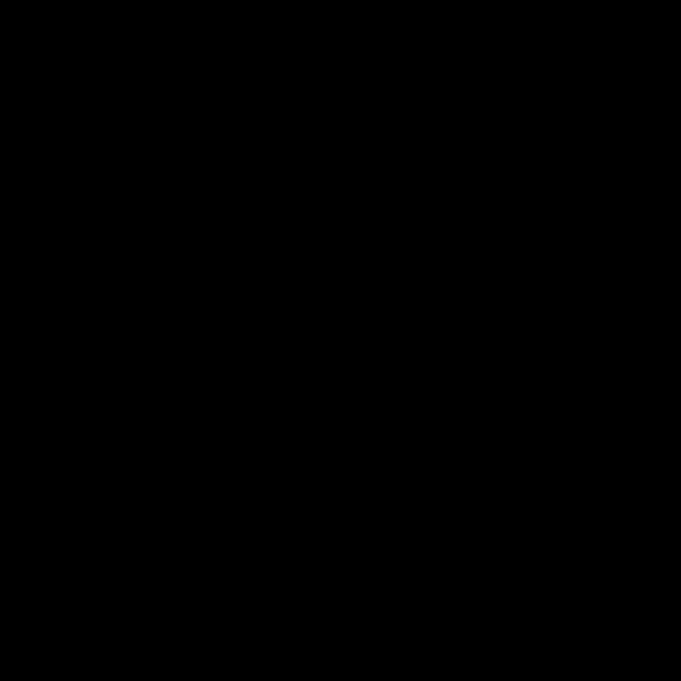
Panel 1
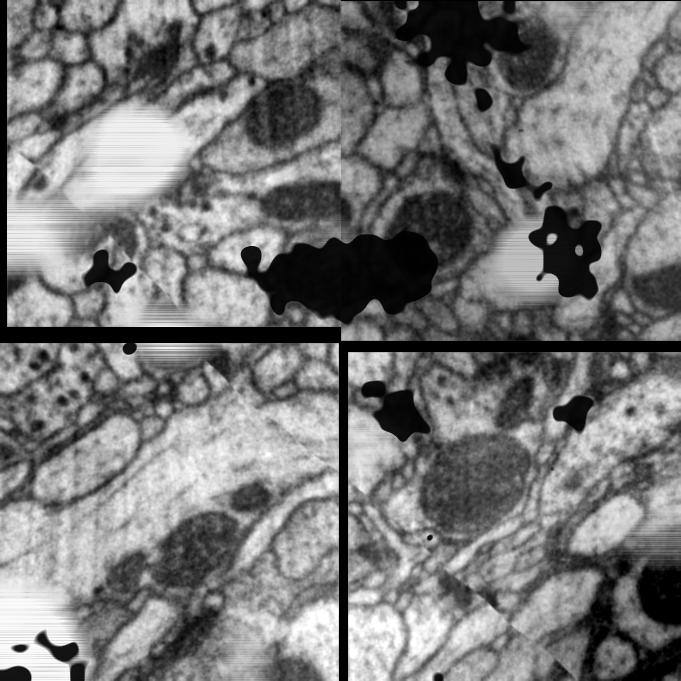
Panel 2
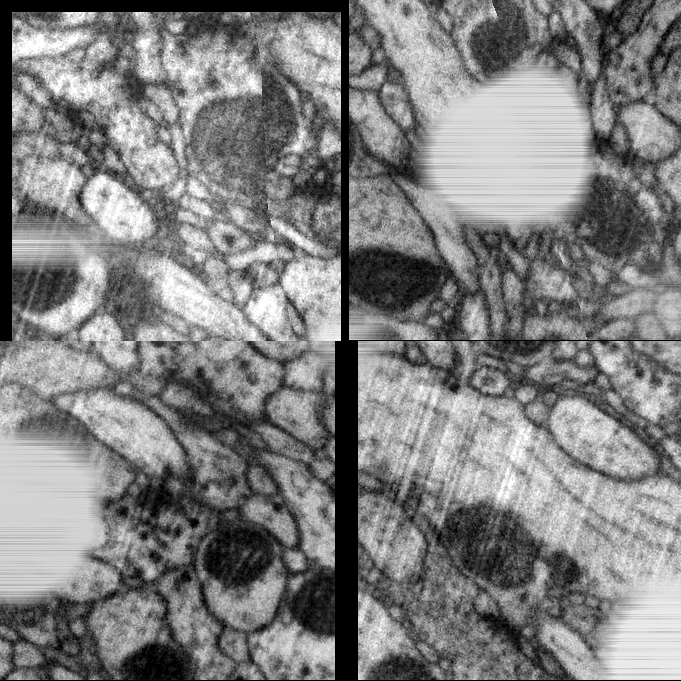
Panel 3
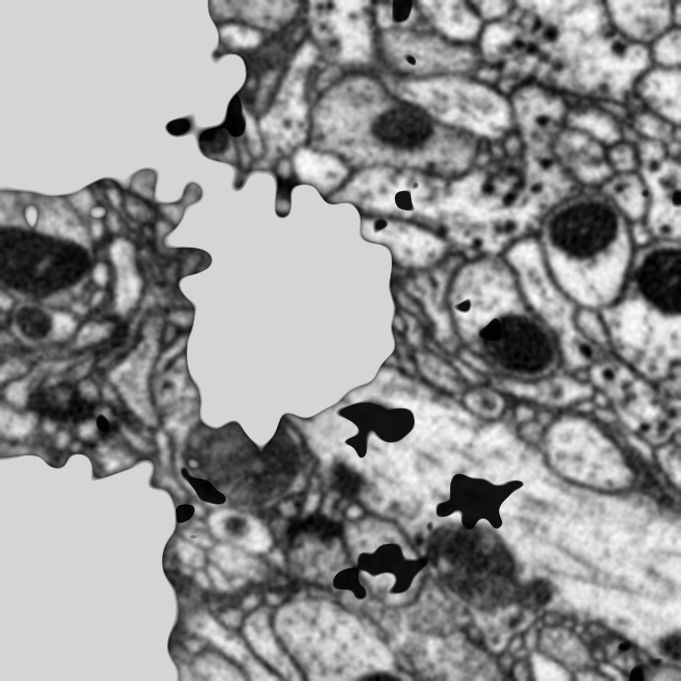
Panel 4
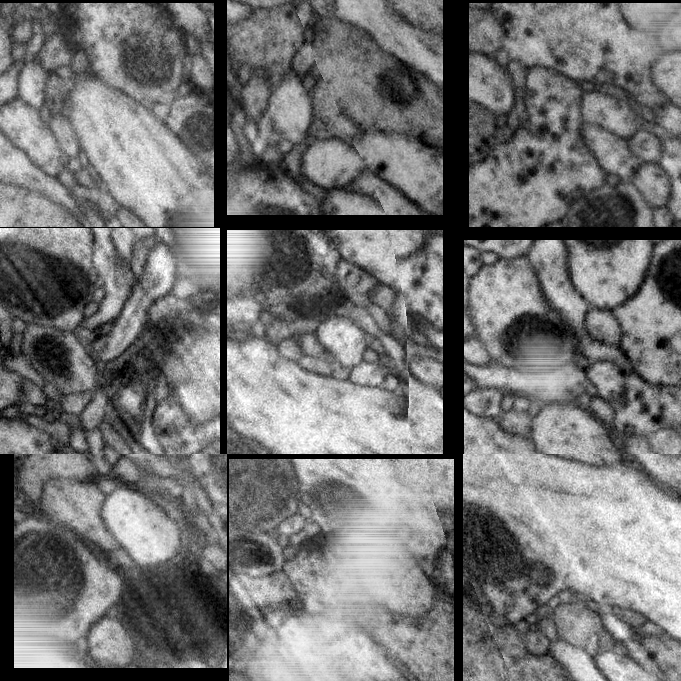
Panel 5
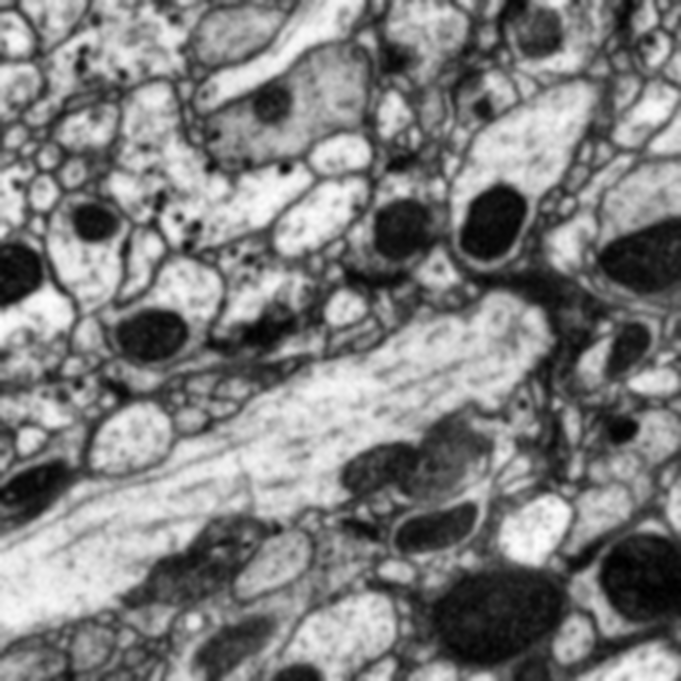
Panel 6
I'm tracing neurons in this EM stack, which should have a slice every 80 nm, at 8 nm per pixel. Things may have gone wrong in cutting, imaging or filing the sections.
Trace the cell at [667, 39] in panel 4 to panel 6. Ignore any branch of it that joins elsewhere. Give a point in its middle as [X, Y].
[12, 37]

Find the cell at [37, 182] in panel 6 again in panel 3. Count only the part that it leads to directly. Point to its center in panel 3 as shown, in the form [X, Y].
[270, 511]

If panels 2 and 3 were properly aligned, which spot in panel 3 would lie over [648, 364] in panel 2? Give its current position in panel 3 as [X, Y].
[81, 30]

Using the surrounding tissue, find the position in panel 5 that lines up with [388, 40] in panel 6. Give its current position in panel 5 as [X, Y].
[300, 50]

